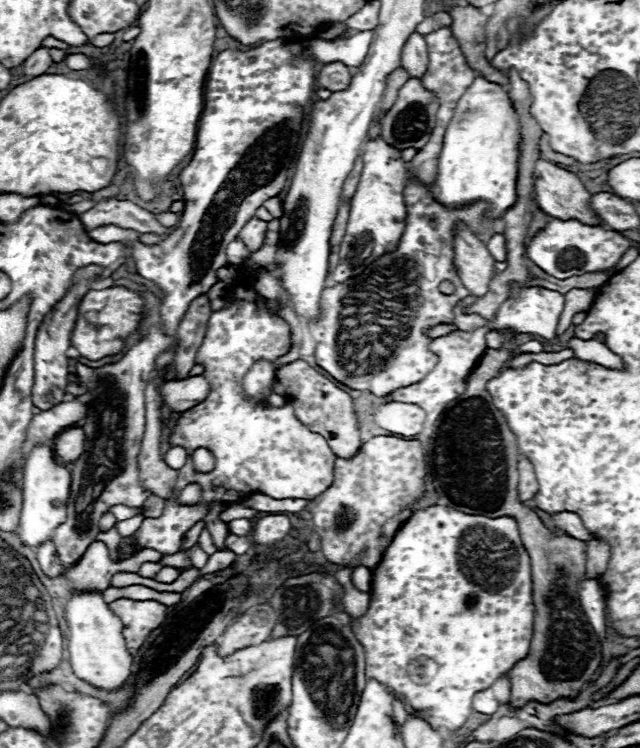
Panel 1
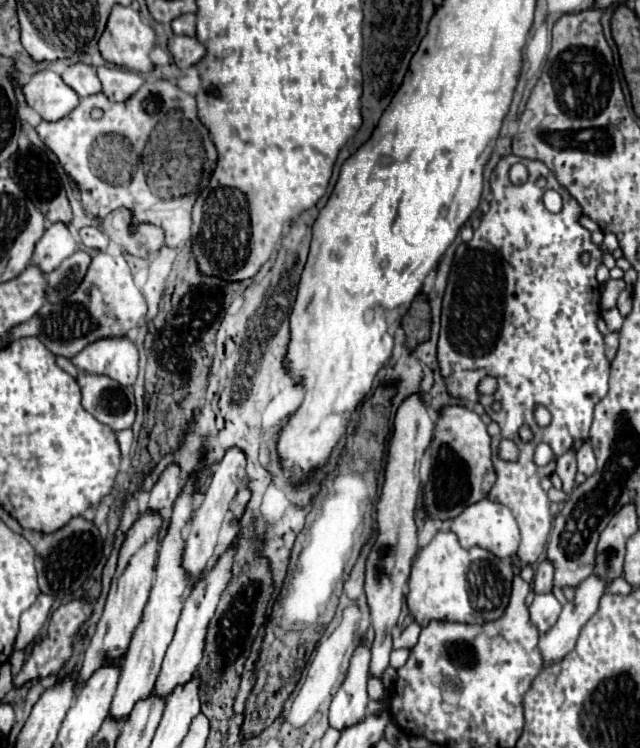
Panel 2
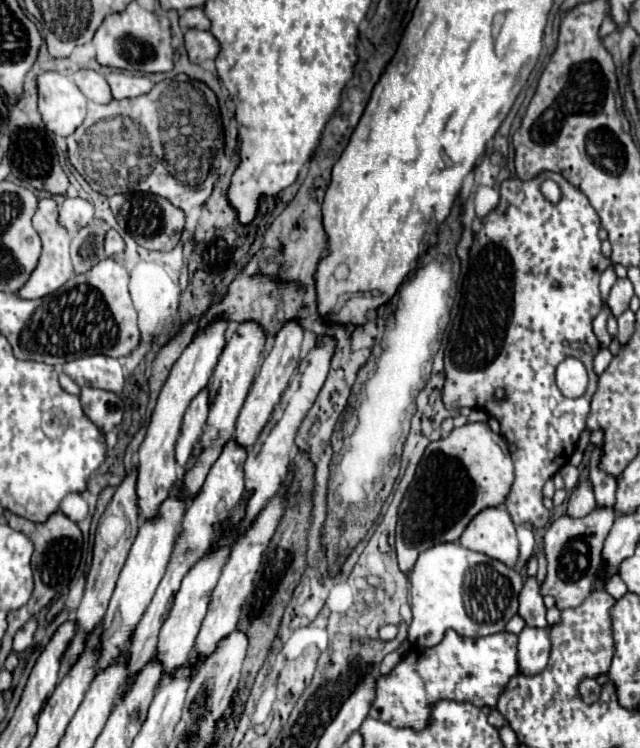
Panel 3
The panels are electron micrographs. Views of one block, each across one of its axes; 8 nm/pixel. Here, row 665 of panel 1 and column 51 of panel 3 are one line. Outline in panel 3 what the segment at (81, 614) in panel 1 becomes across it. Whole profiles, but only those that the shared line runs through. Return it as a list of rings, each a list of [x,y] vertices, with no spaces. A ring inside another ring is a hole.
[[[44,72],[36,80],[38,110],[46,128],[58,136],[70,136],[86,116],[88,100],[78,86],[58,72]]]

